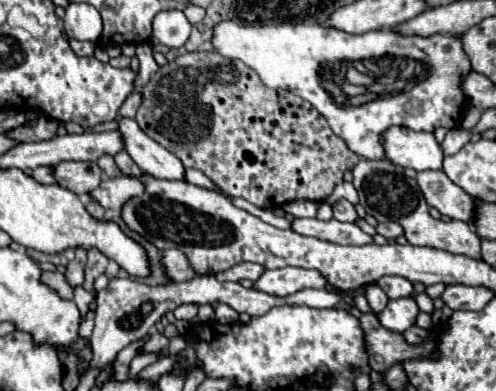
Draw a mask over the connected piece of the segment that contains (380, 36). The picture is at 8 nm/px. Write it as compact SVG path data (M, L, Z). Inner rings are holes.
M221 20L217 26L213 26L211 44L213 44L215 52L219 52L221 56L245 62L251 70L255 70L259 74L259 78L263 80L265 86L291 90L293 94L299 94L301 98L311 102L327 118L331 130L339 138L343 138L347 142L347 146L351 150L355 150L355 154L359 154L363 158L369 158L369 160L381 160L383 158L383 146L379 142L379 136L381 136L383 130L387 130L387 126L407 126L411 130L423 130L423 132L433 132L439 126L457 128L459 120L463 116L465 104L467 104L465 94L459 88L459 78L461 78L461 74L465 74L471 68L471 64L467 62L467 56L463 54L463 48L461 48L461 40L457 36L435 34L431 38L411 36L411 38L405 40L403 36L397 36L391 30L347 34L343 30L323 28L319 24L239 26L233 20ZM371 58L375 58L379 66L383 62L383 78L387 78L385 80L387 86L383 90L387 90L387 92L381 98L371 100L371 102L361 104L361 106L337 106L333 102L333 98L321 86L321 74L319 74L321 66L325 66L327 62L333 62L333 60L355 62L355 60L371 60Z

